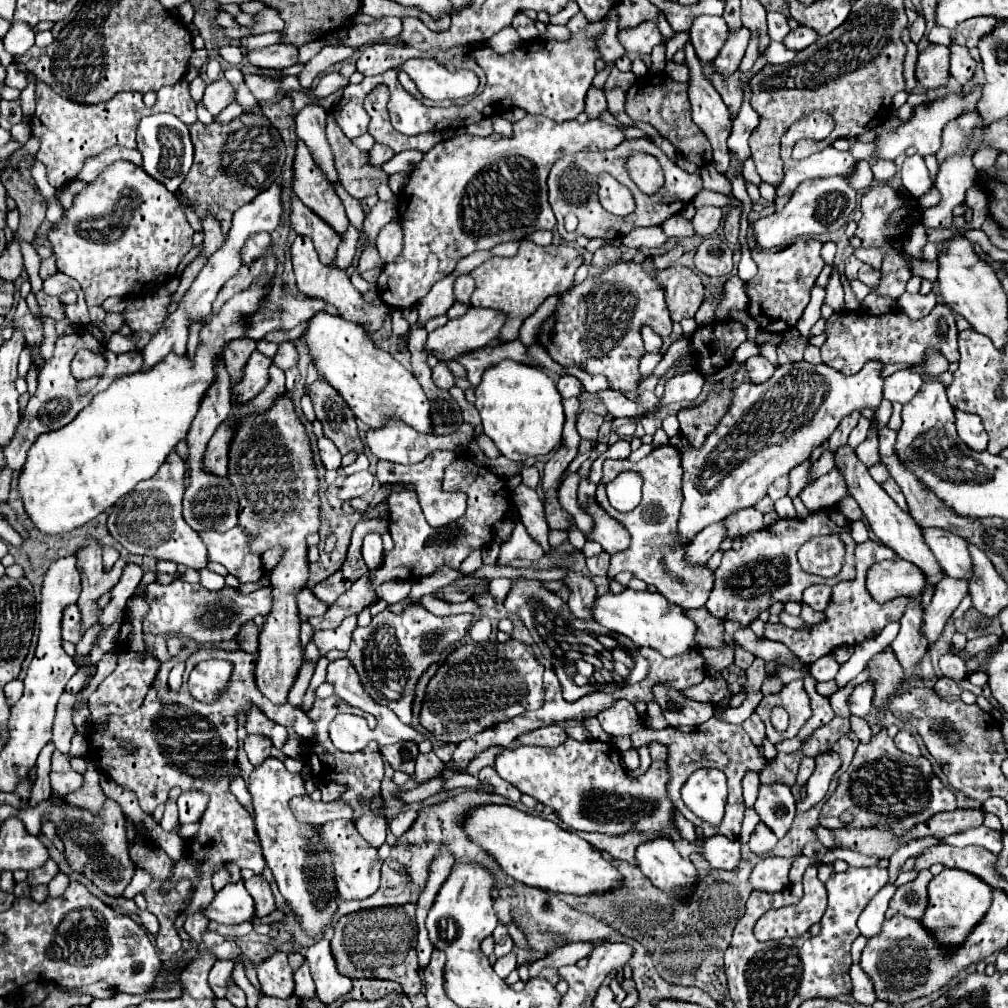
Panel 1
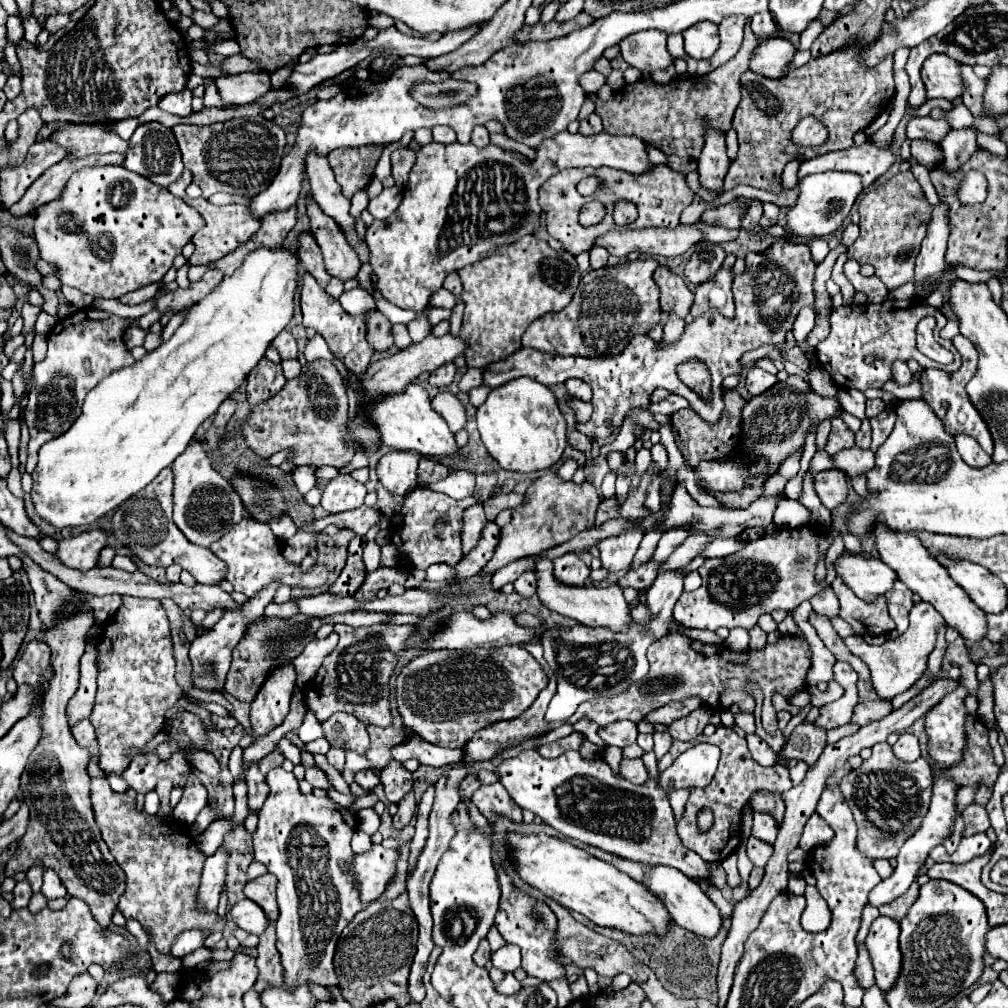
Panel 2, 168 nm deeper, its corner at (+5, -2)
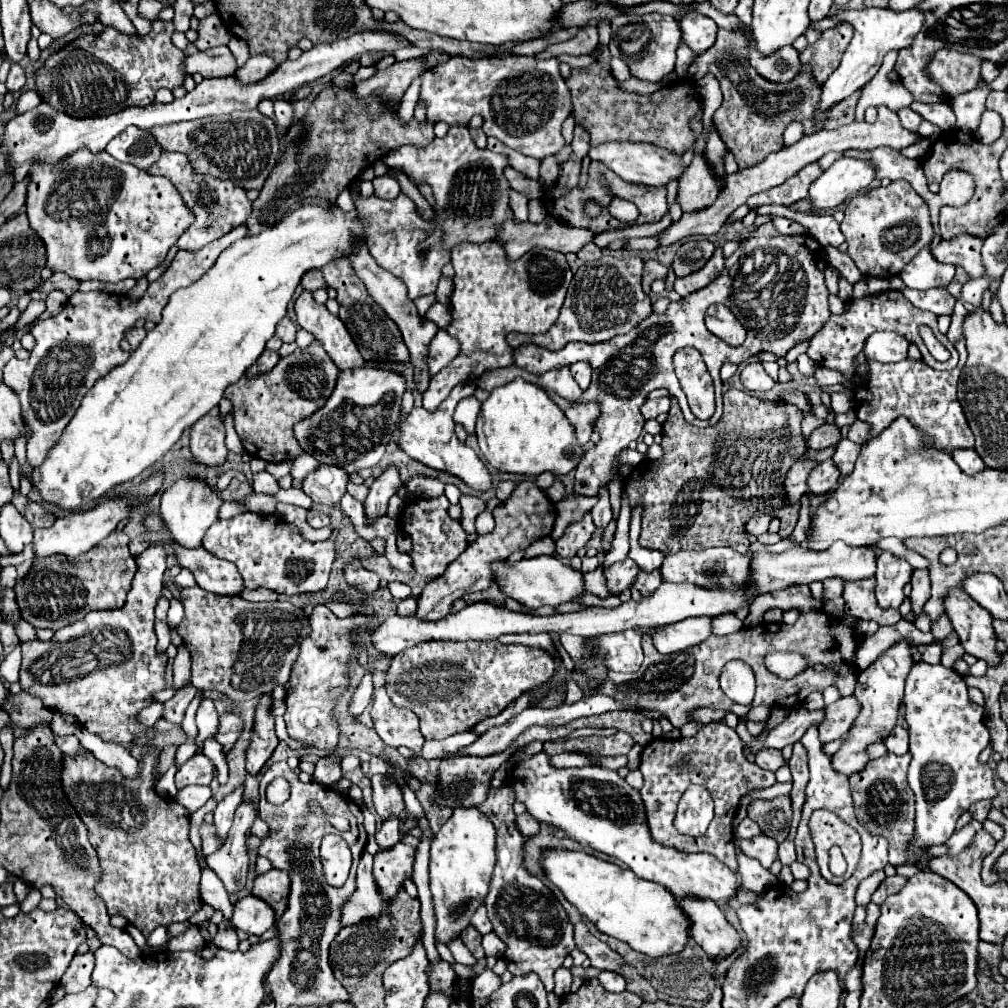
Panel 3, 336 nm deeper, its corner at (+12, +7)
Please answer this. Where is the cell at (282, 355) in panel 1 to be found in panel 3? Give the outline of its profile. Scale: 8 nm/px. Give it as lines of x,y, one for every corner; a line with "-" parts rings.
284,317
284,319
278,323
278,327
276,327
276,335
278,335
284,343
290,343
290,341
296,339
296,325
294,325
288,317

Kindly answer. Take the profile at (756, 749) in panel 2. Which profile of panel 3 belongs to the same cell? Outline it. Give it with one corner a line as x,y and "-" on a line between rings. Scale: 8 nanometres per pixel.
764,749
756,755
756,765
768,771
778,771
780,767
786,765
786,759
782,757
782,753
778,749

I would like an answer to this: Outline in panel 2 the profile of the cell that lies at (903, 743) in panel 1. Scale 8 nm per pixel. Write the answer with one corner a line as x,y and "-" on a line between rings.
903,732
899,734
899,740
897,744
893,746
893,754
899,758
899,760
905,760
905,762
913,762
919,758
919,740
915,734
911,732

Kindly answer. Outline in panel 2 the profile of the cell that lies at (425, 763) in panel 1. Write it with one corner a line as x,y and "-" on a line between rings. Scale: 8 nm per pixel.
411,790
409,796
405,796
405,800
401,800
397,814
393,816
393,826
395,828
405,828
407,824
413,822
413,816
417,812
417,800
415,800
415,792

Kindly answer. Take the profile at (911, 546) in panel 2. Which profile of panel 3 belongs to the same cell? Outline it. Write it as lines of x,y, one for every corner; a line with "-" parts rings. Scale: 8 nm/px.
954,589
944,601
946,615
950,617
954,631
960,635
960,645
976,659
984,659
988,667
996,667
1002,655
996,651
996,633
992,627
992,615
984,607
974,603
964,589

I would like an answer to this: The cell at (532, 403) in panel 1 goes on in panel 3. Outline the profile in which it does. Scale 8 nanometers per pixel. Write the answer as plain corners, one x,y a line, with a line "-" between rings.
514,379
490,393
476,421
476,437
486,461
502,473
538,477
550,471
554,477
562,477
576,469
584,455
564,411
538,385
524,379

